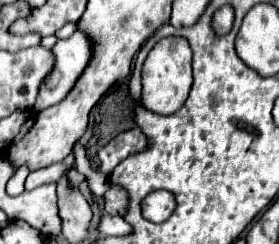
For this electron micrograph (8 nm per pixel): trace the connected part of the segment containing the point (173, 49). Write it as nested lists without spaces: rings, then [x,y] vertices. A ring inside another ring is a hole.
[[[163,37],[147,55],[145,63],[143,63],[143,71],[141,71],[141,83],[144,90],[144,95],[141,97],[142,105],[145,105],[149,111],[153,113],[161,113],[161,115],[167,115],[167,113],[175,113],[187,99],[189,95],[189,89],[191,89],[191,83],[193,83],[193,77],[191,77],[191,47],[187,43],[187,39],[183,37]]]

